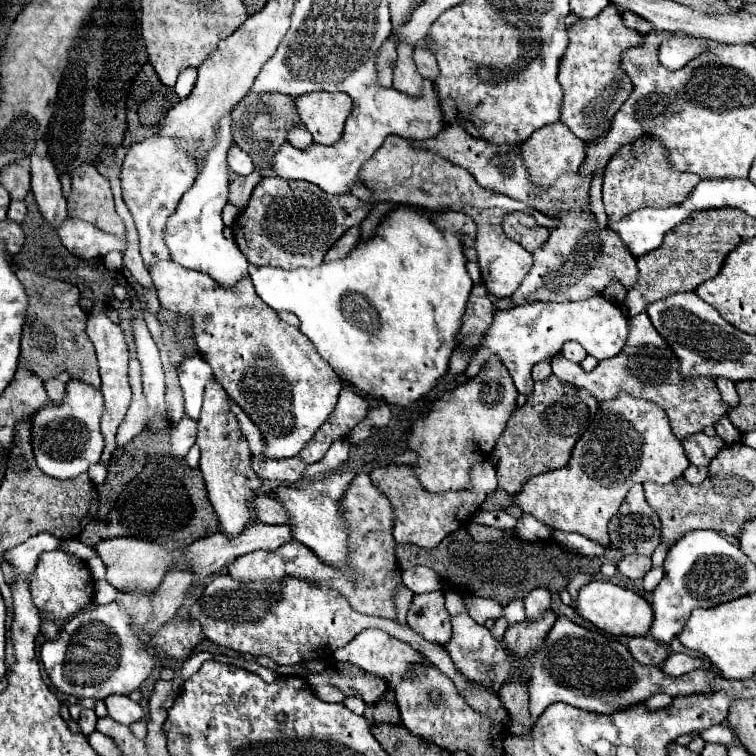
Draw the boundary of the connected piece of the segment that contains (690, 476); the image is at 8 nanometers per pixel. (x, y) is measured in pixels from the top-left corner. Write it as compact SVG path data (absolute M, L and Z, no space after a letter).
M688 466L686 472L684 472L684 478L690 484L700 484L700 482L704 482L706 476L708 476L708 468L706 466Z

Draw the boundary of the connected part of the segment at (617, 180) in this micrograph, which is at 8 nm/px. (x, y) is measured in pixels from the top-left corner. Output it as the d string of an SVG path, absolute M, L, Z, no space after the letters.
M642 136L632 144L626 144L616 156L610 158L604 170L604 184L602 184L602 200L610 222L620 220L644 206L668 208L688 198L688 194L700 182L700 176L672 170L672 166L664 156L666 150L658 138Z

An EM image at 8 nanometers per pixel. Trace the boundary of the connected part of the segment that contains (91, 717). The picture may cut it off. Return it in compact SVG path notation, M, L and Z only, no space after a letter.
M82 710L82 714L80 714L80 730L82 730L82 734L84 736L88 736L88 734L92 734L96 728L96 714L94 714L94 710Z

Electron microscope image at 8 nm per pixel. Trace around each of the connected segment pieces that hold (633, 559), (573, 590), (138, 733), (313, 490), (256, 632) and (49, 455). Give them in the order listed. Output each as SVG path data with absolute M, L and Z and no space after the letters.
M638 554L624 556L624 558L618 562L618 570L620 570L624 576L632 578L632 580L642 578L650 568L652 568L650 558L646 558L646 556L638 556Z
M574 572L574 574L570 576L570 596L572 596L574 602L576 602L578 590L580 590L582 586L586 586L588 582L592 582L592 576L588 576L588 574L578 574L578 572Z
M144 708L144 720L138 720L136 724L132 724L132 726L130 726L132 734L134 734L138 740L144 740L144 738L146 738L146 724L148 724L148 718L150 718L148 708Z
M344 468L338 472L328 474L324 480L318 482L308 482L300 488L290 488L290 486L276 486L272 488L272 496L284 504L284 508L290 514L290 530L292 536L306 544L322 562L336 566L336 568L344 568L346 558L348 556L348 530L340 512L340 498L344 496L344 490L348 488L348 484L352 482L352 478L356 476L354 470Z
M226 574L212 578L202 596L194 606L190 606L188 616L202 624L204 634L216 646L226 646L242 654L268 656L276 664L298 664L308 660L330 660L332 652L346 646L358 632L366 628L380 628L390 636L412 644L428 662L432 662L440 672L448 674L456 684L458 692L464 692L464 700L480 714L494 720L498 726L508 726L508 712L504 710L500 698L492 692L484 692L472 686L452 664L448 652L442 646L432 644L416 636L412 628L398 624L396 620L364 616L344 600L342 594L318 586L308 580L286 578L280 582L236 582Z
M70 378L66 384L66 396L60 404L48 402L32 416L32 446L38 468L52 478L76 478L88 472L92 464L100 460L104 450L104 438L100 432L100 416L104 412L102 392L78 378Z

